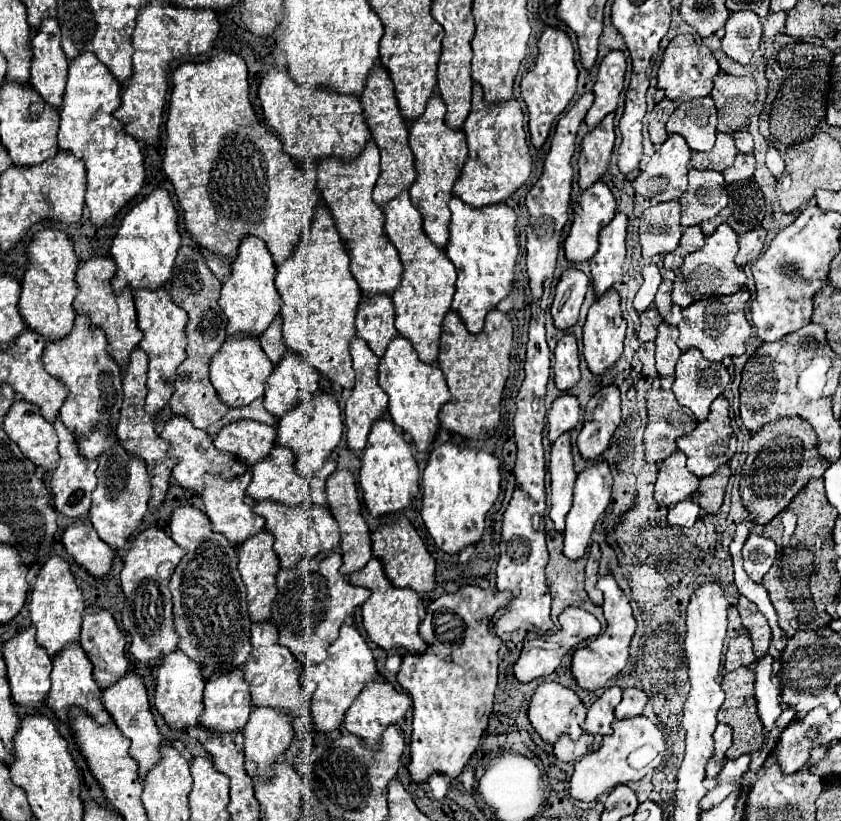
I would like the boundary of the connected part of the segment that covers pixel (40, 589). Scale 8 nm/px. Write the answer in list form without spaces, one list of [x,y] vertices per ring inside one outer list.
[[[52,554],[48,562],[40,568],[30,594],[30,620],[32,626],[36,628],[36,642],[44,646],[50,656],[54,656],[66,642],[78,640],[82,610],[84,610],[82,590],[78,588],[70,572],[70,564],[62,560],[58,554]]]

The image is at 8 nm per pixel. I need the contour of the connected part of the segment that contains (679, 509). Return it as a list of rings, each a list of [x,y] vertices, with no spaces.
[[[692,500],[678,502],[678,504],[672,506],[670,512],[668,512],[668,522],[674,524],[674,526],[692,528],[698,518],[700,518],[700,506],[698,506],[696,502],[692,502]]]

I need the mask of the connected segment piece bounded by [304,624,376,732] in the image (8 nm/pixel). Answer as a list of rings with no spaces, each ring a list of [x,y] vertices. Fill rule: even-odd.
[[[344,624],[340,628],[340,636],[328,648],[328,660],[318,662],[310,668],[304,668],[304,676],[310,676],[318,684],[316,692],[312,694],[312,716],[314,716],[316,728],[320,732],[328,732],[342,726],[344,712],[360,694],[360,690],[364,688],[364,682],[376,678],[376,662],[374,662],[372,650],[368,648],[362,634],[356,630],[356,626]]]

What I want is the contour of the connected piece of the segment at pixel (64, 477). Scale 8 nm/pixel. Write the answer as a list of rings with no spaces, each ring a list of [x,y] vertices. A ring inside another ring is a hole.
[[[58,416],[54,420],[54,430],[56,430],[58,438],[60,438],[60,444],[58,444],[60,462],[54,468],[54,472],[50,474],[50,490],[52,490],[52,498],[54,498],[54,508],[58,512],[62,512],[64,516],[68,516],[68,518],[76,518],[76,516],[88,514],[88,510],[90,510],[90,494],[96,488],[96,476],[94,476],[94,472],[96,472],[96,460],[86,458],[86,456],[82,456],[78,452],[76,438],[64,426],[62,418],[58,418]]]

